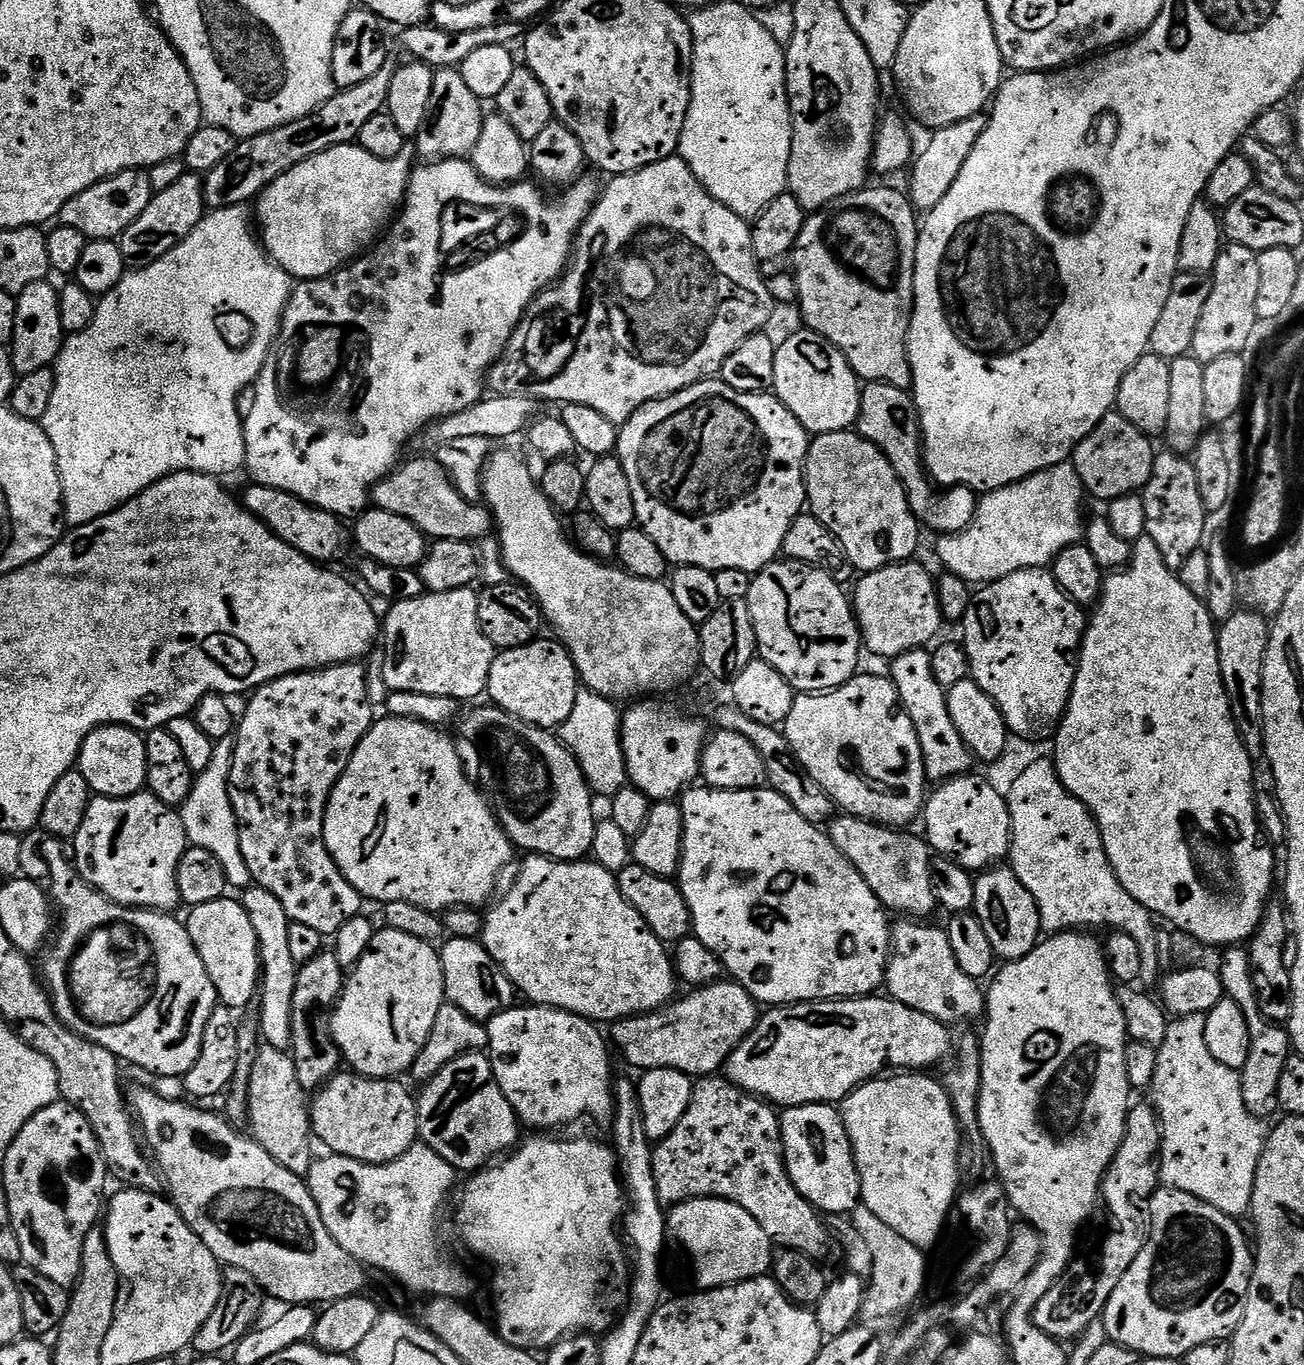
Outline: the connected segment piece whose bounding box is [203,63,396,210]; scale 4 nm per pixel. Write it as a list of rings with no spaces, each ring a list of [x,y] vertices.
[[[391,63],[384,64],[382,70],[366,78],[366,82],[339,89],[306,118],[278,126],[274,130],[266,130],[262,134],[243,137],[237,143],[234,154],[229,154],[220,165],[214,166],[214,170],[203,177],[205,205],[212,210],[247,205],[247,200],[255,201],[278,177],[286,174],[286,170],[298,166],[298,162],[306,162],[306,158],[322,154],[322,150],[353,143],[359,137],[362,126],[366,126],[366,122],[370,122],[370,118],[379,112],[385,111],[390,82],[395,73],[396,68]]]

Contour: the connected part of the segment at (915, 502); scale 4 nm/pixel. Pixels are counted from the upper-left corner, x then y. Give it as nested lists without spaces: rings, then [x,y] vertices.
[[[865,383],[860,393],[860,417],[856,419],[855,427],[859,435],[878,446],[890,466],[894,466],[894,474],[898,474],[906,490],[910,510],[925,529],[933,528],[936,534],[951,534],[970,526],[976,513],[977,493],[971,488],[937,491],[934,487],[924,466],[920,416],[916,413],[916,401],[911,391],[889,384]]]

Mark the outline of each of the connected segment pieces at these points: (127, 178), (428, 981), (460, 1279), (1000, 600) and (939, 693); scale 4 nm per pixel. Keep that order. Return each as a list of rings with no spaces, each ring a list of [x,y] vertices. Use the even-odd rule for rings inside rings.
[[[131,168],[129,172],[119,172],[117,176],[100,180],[94,186],[82,190],[82,194],[70,198],[66,206],[62,206],[59,223],[65,228],[78,230],[78,234],[89,240],[116,240],[152,201],[154,187],[152,188],[152,180],[148,176],[151,175],[147,171]]]
[[[393,928],[377,931],[366,954],[345,979],[340,1001],[332,1010],[332,1037],[343,1063],[351,1071],[373,1076],[375,1080],[403,1077],[403,1072],[405,1075],[418,1058],[422,1046],[426,1046],[434,1018],[438,1018],[438,1010],[445,1003],[439,951],[433,945]]]
[[[423,1142],[413,1144],[402,1158],[389,1164],[367,1164],[354,1158],[324,1154],[324,1157],[313,1159],[312,1169],[308,1171],[306,1183],[312,1192],[314,1202],[322,1214],[322,1222],[326,1230],[361,1264],[369,1269],[377,1268],[388,1276],[396,1276],[400,1284],[405,1284],[420,1298],[445,1296],[451,1300],[467,1301],[472,1292],[472,1284],[460,1273],[456,1264],[451,1264],[444,1257],[440,1244],[436,1241],[436,1219],[440,1216],[440,1207],[449,1200],[457,1187],[458,1173],[433,1148]]]
[[[1048,568],[1018,570],[992,584],[983,585],[971,597],[962,621],[962,643],[970,662],[970,676],[998,706],[1013,737],[1048,741],[1055,737],[1060,720],[1068,709],[1085,627],[1085,609],[1060,589]]]
[[[915,648],[891,661],[890,679],[900,695],[900,706],[914,722],[918,742],[922,746],[924,774],[929,781],[943,782],[953,776],[963,776],[974,764],[974,757],[966,742],[958,734],[950,718],[946,689],[934,682],[934,670],[930,670],[930,655],[924,648]]]

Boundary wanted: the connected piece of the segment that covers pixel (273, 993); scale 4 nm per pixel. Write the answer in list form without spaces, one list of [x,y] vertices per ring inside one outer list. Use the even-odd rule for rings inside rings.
[[[259,886],[243,889],[242,903],[246,914],[250,914],[250,922],[254,925],[254,934],[258,934],[260,943],[260,971],[262,979],[258,989],[258,1005],[260,1004],[260,1020],[258,1031],[263,1043],[270,1048],[291,1049],[290,1010],[294,1002],[296,974],[298,966],[290,955],[289,935],[290,921],[282,902],[270,894],[270,890]]]

